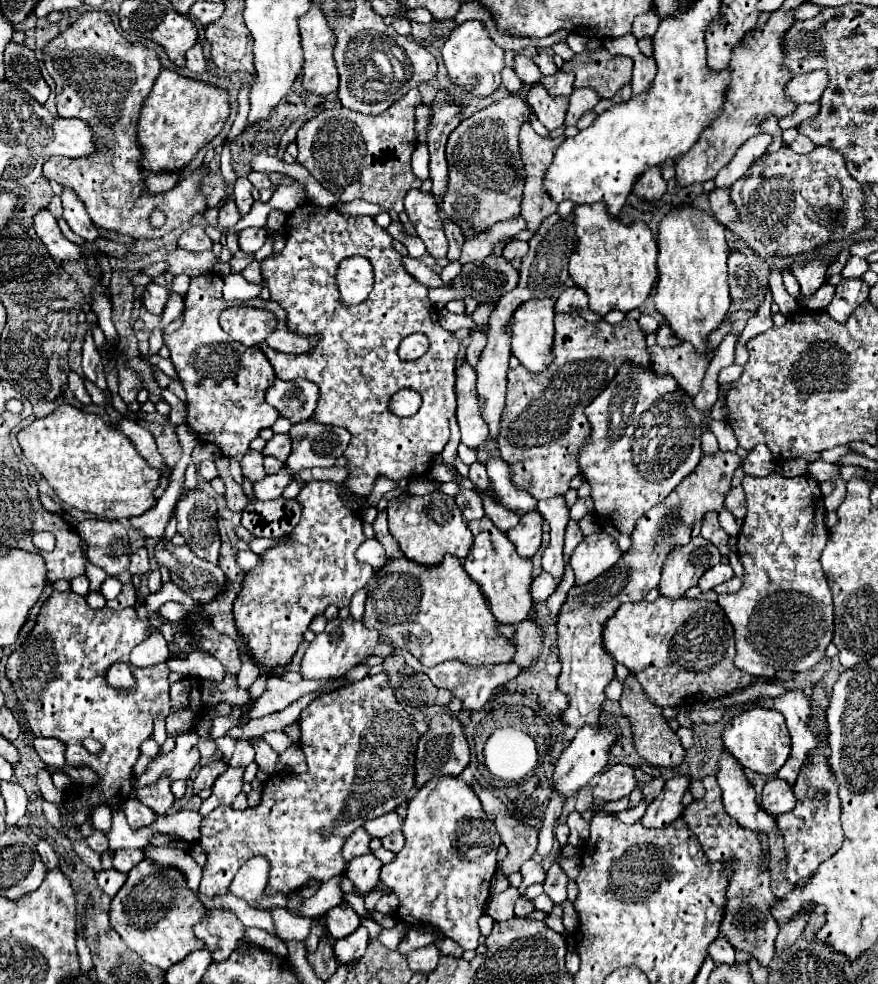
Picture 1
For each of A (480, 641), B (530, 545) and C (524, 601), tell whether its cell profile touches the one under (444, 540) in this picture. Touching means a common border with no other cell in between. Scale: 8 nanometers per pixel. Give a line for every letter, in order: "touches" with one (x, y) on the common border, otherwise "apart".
A: touches (432, 564)
B: apart
C: touches (472, 540)

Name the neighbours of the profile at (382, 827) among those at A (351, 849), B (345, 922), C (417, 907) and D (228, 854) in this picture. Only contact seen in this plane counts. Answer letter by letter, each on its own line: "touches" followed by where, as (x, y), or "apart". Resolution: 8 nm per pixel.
A: touches (367, 832)
B: apart
C: touches (403, 820)
D: touches (379, 815)

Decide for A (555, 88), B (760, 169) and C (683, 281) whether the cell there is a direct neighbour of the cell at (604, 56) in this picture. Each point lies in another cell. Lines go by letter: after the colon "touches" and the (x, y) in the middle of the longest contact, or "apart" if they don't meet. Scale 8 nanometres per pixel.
A: touches (572, 75)
B: apart
C: apart

